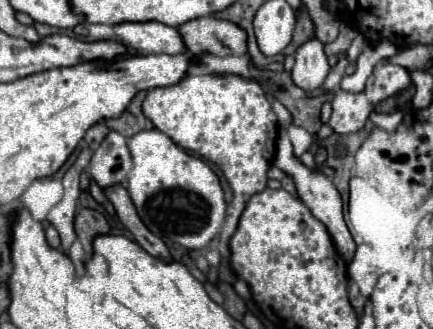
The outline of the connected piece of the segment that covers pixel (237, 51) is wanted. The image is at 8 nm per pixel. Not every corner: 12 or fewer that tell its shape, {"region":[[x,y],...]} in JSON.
{"region":[[199,17],[179,27],[195,55],[245,55],[231,21]]}

